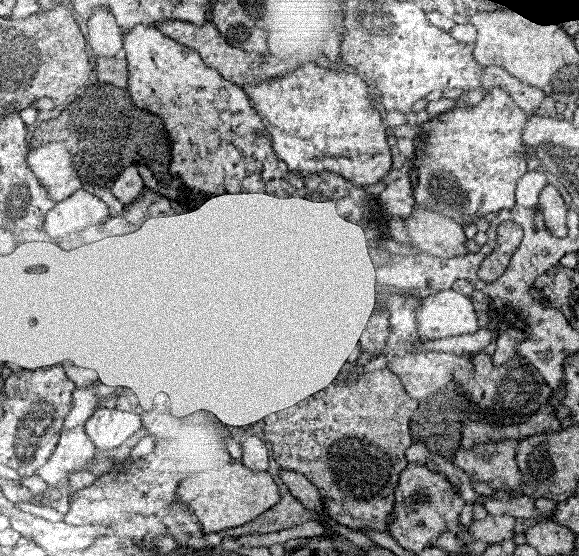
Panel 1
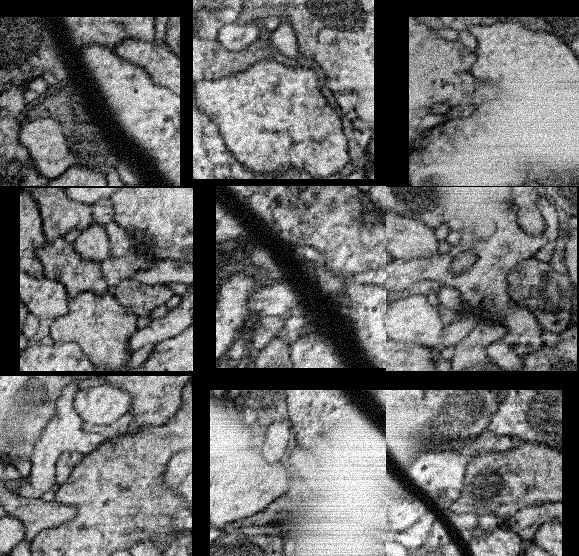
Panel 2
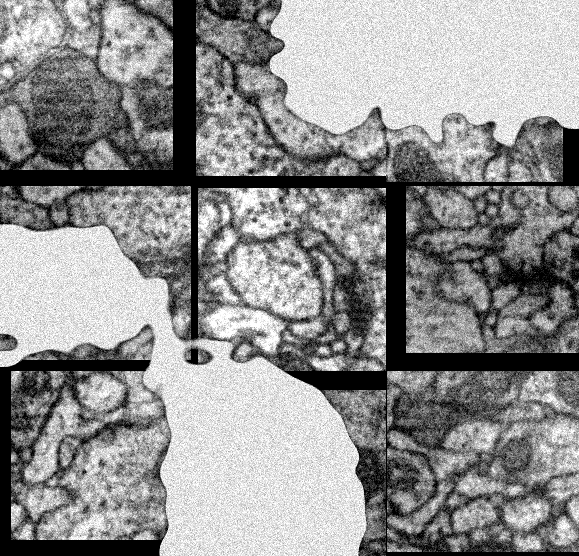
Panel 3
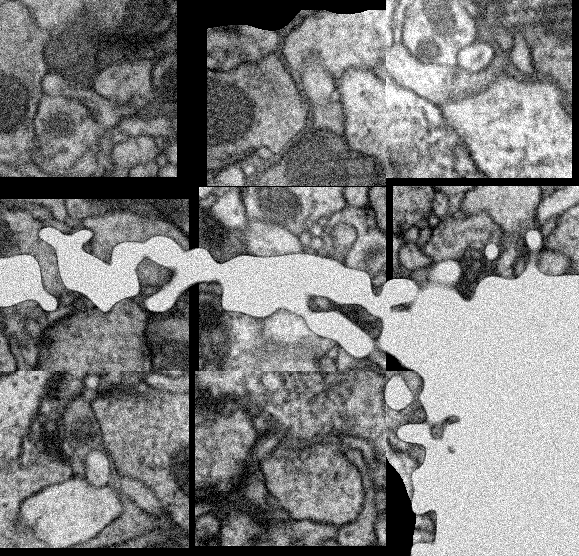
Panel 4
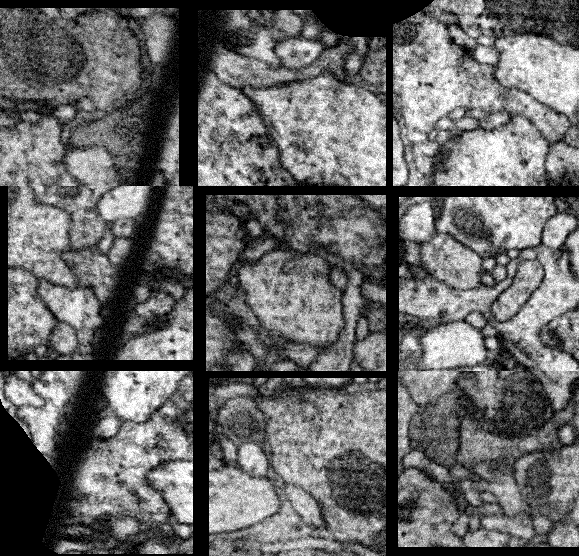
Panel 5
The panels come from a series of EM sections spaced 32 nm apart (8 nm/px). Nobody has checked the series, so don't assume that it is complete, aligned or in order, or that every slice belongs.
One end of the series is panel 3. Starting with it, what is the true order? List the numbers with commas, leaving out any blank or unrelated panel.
3, 2, 4, 1, 5

